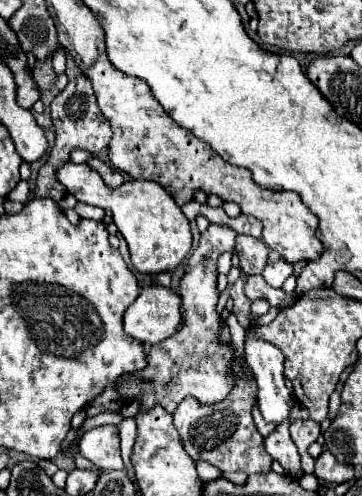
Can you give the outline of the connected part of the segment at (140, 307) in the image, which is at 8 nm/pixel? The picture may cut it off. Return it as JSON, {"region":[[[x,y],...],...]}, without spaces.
{"region":[[[161,285],[143,287],[141,295],[125,311],[125,333],[147,345],[171,337],[179,325],[181,297]]]}

